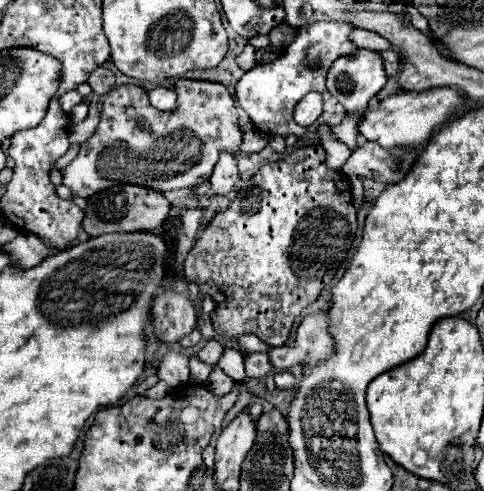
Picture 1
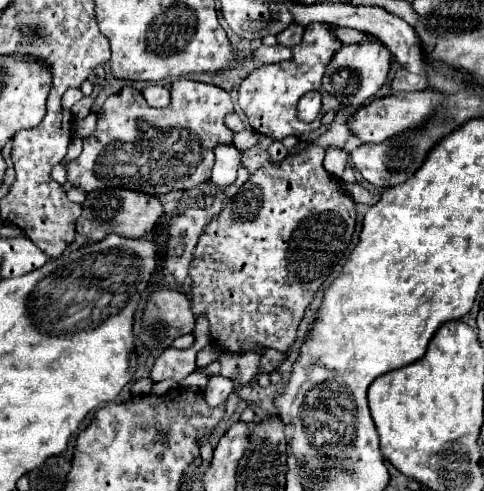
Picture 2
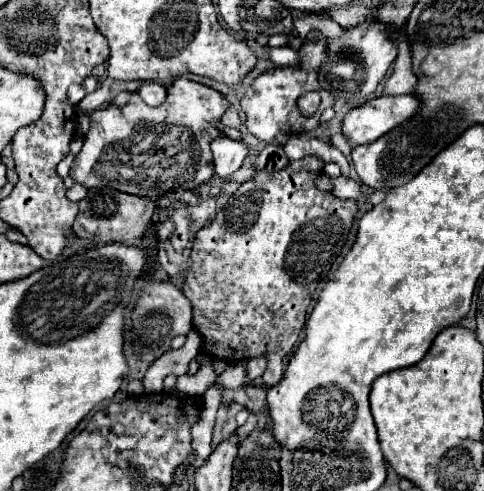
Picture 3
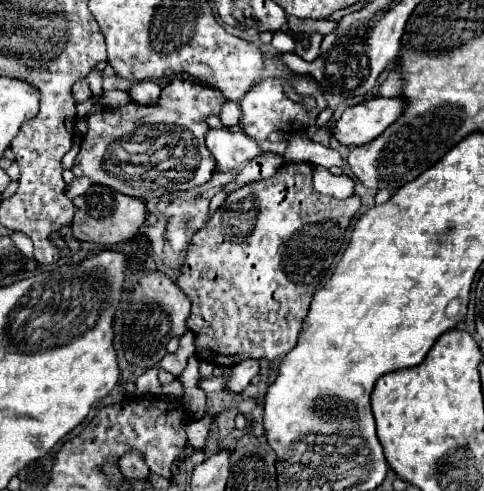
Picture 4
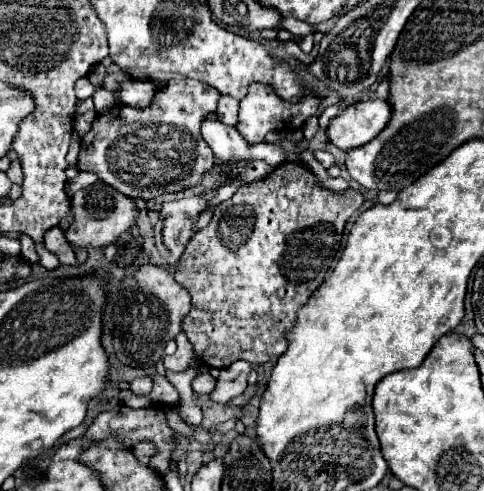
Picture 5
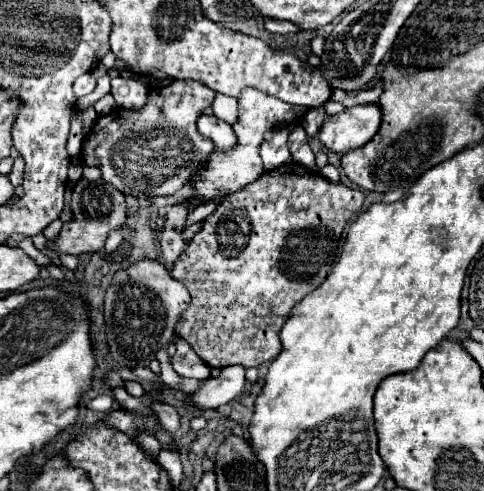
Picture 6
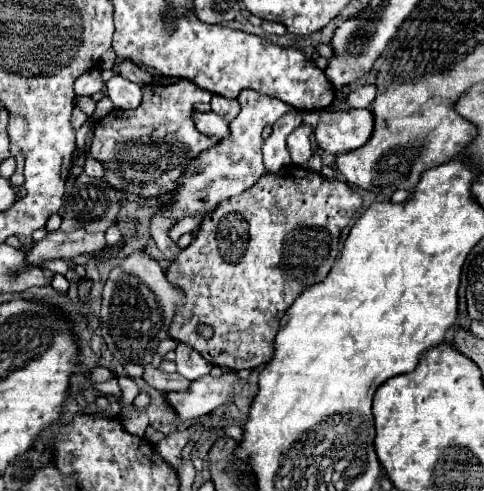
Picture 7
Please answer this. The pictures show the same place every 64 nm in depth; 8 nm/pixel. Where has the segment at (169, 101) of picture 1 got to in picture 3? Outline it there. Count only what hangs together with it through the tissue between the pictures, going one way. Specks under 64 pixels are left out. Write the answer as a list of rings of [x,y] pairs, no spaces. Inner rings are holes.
[[[144,82],[140,88],[140,98],[148,104],[148,106],[160,106],[164,102],[164,96],[166,96],[166,88],[156,84],[156,82]]]

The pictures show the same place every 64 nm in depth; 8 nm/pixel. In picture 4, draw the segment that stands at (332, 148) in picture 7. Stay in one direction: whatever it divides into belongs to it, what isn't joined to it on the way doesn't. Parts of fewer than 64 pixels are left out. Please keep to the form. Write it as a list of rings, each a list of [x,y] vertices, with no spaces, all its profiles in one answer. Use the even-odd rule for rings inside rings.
[[[370,98],[344,110],[334,122],[332,136],[340,144],[368,144],[378,138],[394,120],[400,118],[404,100],[398,98]]]

